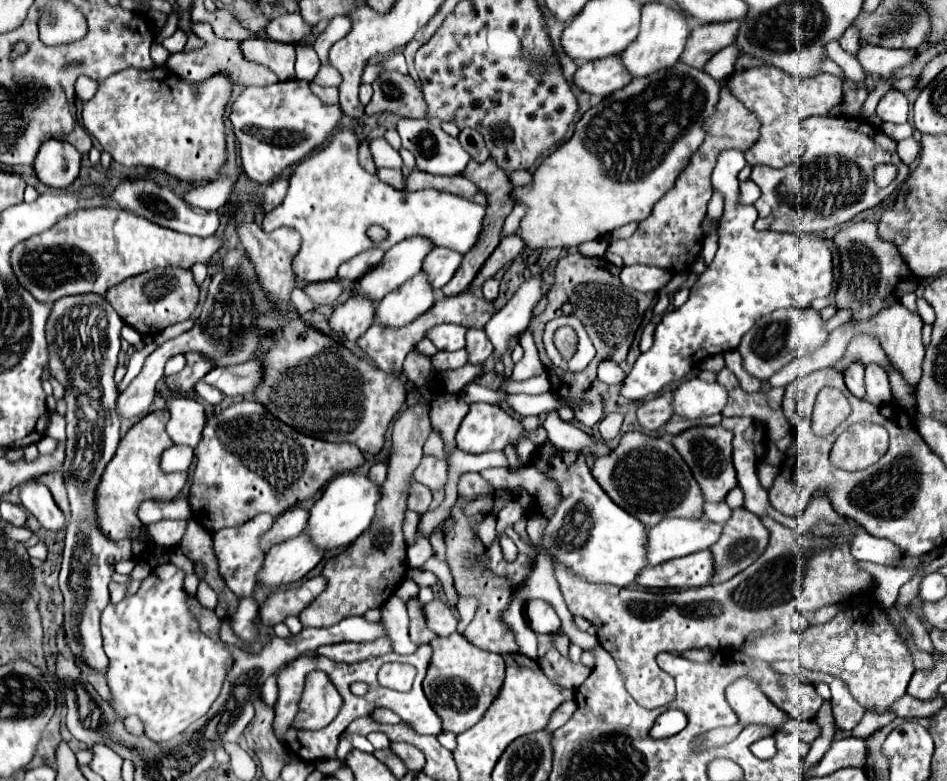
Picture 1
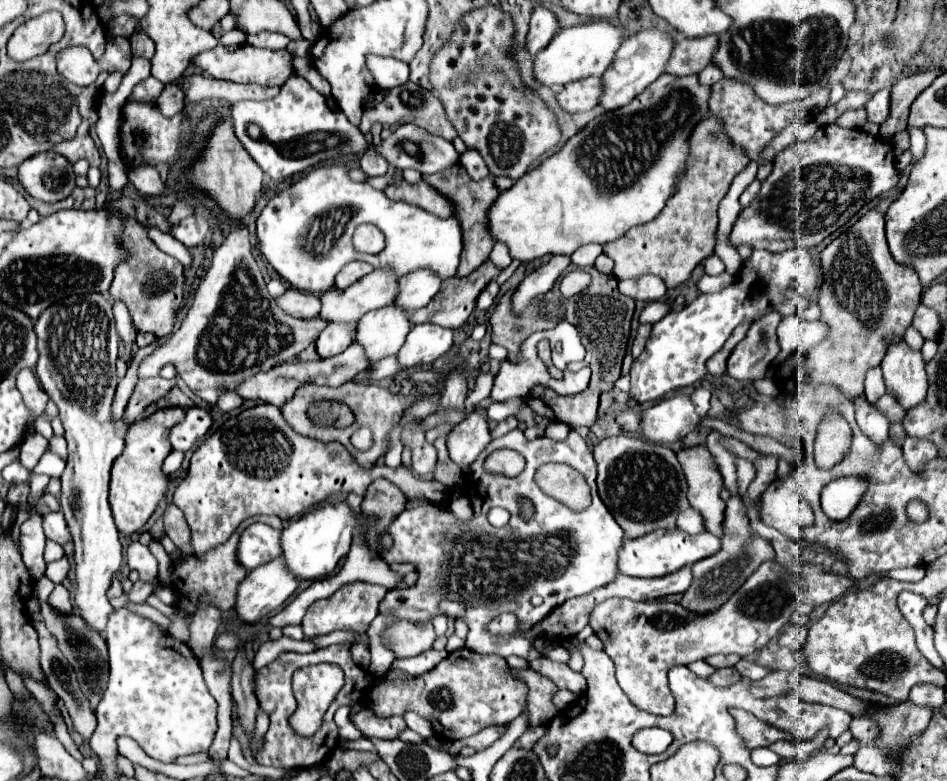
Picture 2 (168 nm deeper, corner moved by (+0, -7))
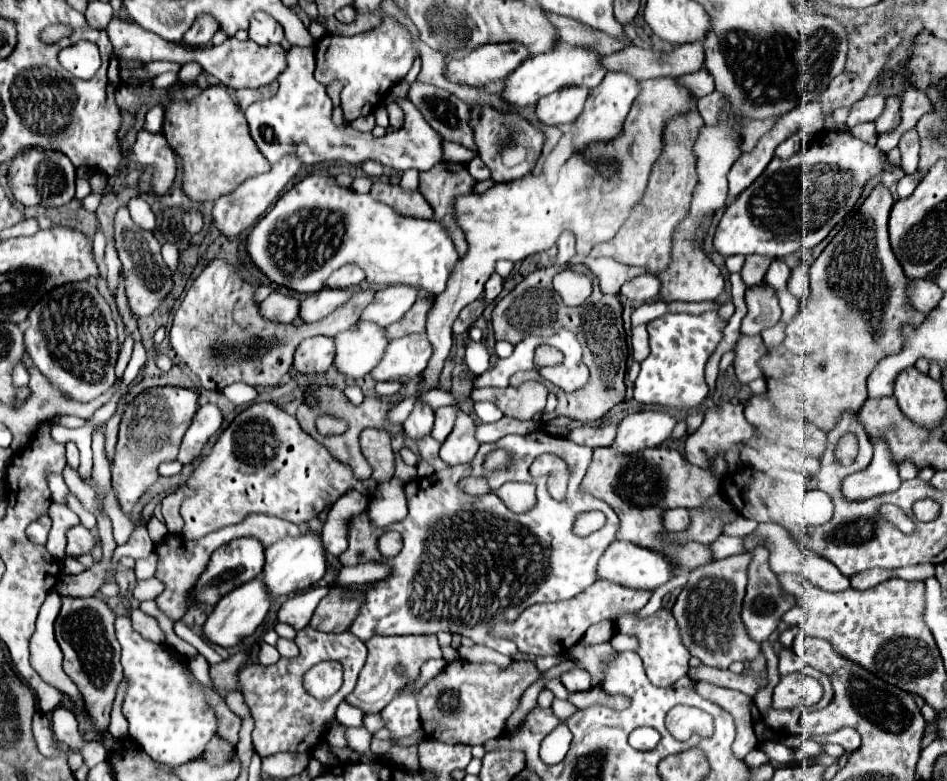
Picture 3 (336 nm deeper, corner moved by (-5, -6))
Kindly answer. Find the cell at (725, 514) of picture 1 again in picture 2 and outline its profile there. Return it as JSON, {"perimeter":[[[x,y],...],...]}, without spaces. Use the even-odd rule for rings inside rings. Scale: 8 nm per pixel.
{"perimeter":[[[694,508],[682,510],[682,512],[678,514],[676,526],[678,526],[682,532],[688,532],[688,534],[700,534],[700,532],[704,530],[702,516],[700,516],[700,512],[696,512]]]}

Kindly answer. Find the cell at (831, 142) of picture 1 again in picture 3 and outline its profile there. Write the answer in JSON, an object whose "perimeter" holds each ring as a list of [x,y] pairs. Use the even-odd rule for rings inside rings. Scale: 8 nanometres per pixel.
{"perimeter":[[[849,131],[821,135],[787,161],[775,157],[763,175],[727,205],[713,239],[717,251],[723,257],[767,255],[761,249],[767,241],[795,241],[799,247],[813,249],[855,207],[863,185],[883,173],[885,159],[877,145],[853,137]]]}

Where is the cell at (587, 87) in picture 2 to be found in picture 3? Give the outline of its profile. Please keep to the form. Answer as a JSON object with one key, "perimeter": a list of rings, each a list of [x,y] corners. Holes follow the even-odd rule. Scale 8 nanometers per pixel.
{"perimeter":[[[563,87],[537,101],[537,119],[543,125],[573,123],[573,119],[581,115],[587,97],[587,87]]]}

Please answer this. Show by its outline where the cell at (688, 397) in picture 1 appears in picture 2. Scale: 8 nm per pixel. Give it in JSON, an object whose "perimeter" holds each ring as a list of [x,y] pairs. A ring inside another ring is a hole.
{"perimeter":[[[676,394],[676,396],[670,396],[670,398],[664,398],[660,400],[656,406],[648,408],[642,412],[642,420],[640,420],[640,430],[642,430],[642,436],[650,442],[656,442],[656,444],[672,444],[672,442],[678,442],[682,440],[688,432],[696,430],[696,424],[698,424],[700,416],[694,412],[694,404],[690,402],[688,396],[682,396],[682,394]]]}

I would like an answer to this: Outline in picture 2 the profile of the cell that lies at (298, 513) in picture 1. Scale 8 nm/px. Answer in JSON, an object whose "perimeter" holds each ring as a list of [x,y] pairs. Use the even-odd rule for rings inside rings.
{"perimeter":[[[250,524],[238,542],[236,558],[250,572],[280,556],[280,532],[266,524]]]}

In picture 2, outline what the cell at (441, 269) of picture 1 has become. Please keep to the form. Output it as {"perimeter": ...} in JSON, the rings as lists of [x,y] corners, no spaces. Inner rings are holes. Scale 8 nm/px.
{"perimeter":[[[424,270],[412,272],[410,276],[402,276],[394,304],[400,306],[404,312],[424,308],[436,296],[440,284],[442,282],[436,280],[432,272],[424,272]]]}

